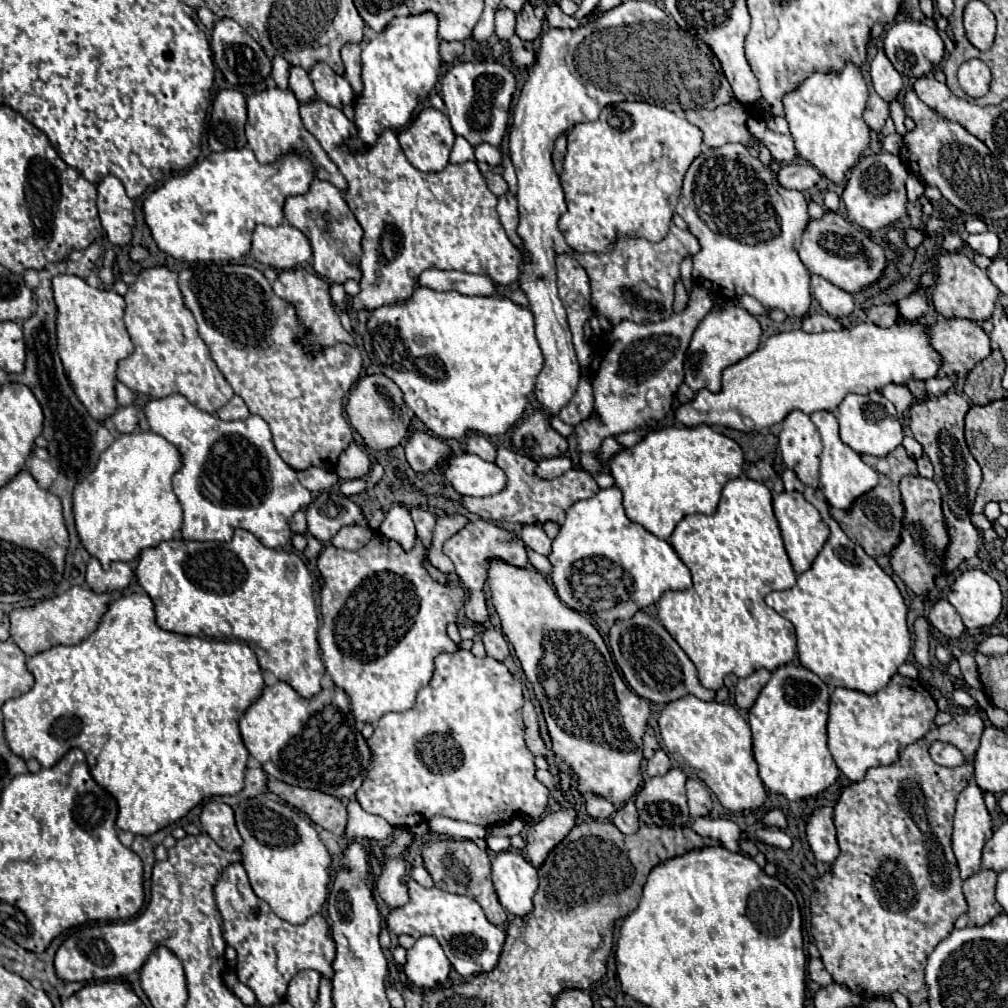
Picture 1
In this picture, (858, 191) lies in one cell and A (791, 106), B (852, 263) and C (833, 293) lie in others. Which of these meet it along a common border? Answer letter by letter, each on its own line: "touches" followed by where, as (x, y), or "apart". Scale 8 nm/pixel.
A: touches (850, 171)
B: touches (857, 225)
C: apart

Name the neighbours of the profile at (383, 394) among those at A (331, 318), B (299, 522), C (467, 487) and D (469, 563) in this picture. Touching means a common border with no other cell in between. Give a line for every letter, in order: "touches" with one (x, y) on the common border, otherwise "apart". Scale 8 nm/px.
A: apart
B: apart
C: apart
D: apart

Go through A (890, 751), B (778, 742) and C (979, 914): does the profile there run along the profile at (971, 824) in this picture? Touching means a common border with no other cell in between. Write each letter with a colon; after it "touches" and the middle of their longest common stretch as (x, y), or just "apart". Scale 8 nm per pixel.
A: apart
B: apart
C: touches (973, 874)

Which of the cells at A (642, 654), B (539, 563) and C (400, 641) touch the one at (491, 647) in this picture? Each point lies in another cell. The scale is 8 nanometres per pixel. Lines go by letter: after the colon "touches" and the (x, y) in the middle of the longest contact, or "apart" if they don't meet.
A: apart
B: apart
C: apart

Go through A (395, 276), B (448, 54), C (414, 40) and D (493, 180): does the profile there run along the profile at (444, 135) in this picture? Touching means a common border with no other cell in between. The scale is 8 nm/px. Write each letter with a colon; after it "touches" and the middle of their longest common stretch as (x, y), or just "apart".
A: touches (411, 163)
B: apart
C: touches (409, 122)
D: apart

